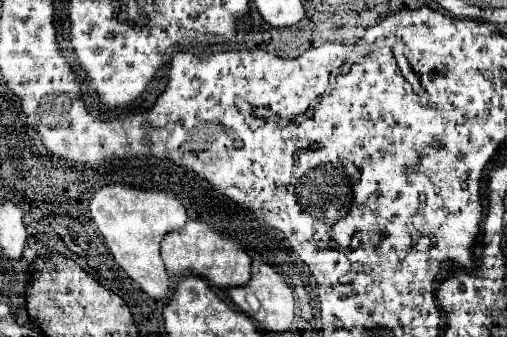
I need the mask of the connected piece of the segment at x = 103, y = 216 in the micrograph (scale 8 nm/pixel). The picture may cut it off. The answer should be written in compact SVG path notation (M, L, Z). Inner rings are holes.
M116 183L100 187L92 195L88 211L94 227L102 233L120 269L124 269L128 277L136 281L152 299L166 299L170 293L170 275L164 267L164 261L160 259L160 241L168 231L180 229L188 221L182 201L170 191L136 189Z

